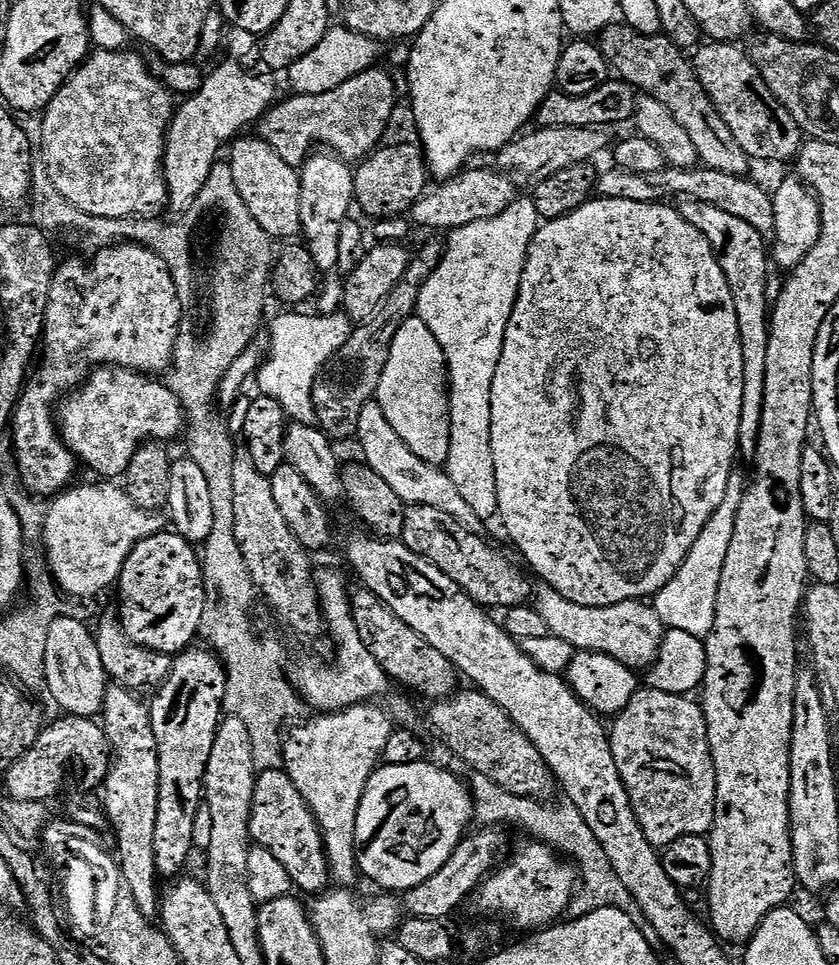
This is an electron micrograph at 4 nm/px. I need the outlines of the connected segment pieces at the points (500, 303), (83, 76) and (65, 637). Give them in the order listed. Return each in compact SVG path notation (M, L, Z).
M518 198L498 218L451 229L440 264L420 287L415 315L430 326L448 363L450 454L446 471L470 510L485 522L498 513L494 454L490 446L490 390L506 326L518 298L530 242L542 221L535 199Z
M132 50L93 51L73 72L42 113L42 142L48 174L67 203L98 218L151 217L168 203L164 173L164 141L174 113L174 96L152 76L140 54Z
M64 614L54 622L54 626L50 626L44 677L48 680L47 695L52 696L61 713L89 718L101 715L110 679L102 666L93 629L85 621Z

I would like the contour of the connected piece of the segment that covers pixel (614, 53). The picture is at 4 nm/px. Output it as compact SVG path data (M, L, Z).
M613 22L599 33L598 47L608 60L609 69L619 79L631 84L637 93L658 98L658 102L662 102L662 106L666 106L666 110L678 118L686 134L690 134L690 139L694 141L694 150L698 150L703 167L722 174L749 175L750 157L742 146L738 146L738 138L730 134L730 126L722 122L722 114L718 114L714 102L710 102L710 94L706 94L685 49L677 46L668 36L638 34L638 30L630 30L630 26L622 22Z

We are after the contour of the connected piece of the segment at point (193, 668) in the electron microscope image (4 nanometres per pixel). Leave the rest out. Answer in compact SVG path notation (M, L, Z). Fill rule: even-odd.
M197 646L189 647L187 650L179 653L172 661L172 669L169 676L166 678L163 685L155 689L153 700L150 700L151 717L154 728L154 736L158 744L158 808L157 821L154 829L154 862L156 863L156 871L161 877L176 876L179 877L184 867L188 864L188 859L194 853L194 818L202 810L204 804L204 775L206 774L206 762L210 762L210 750L214 750L214 738L216 731L222 719L224 712L224 695L226 694L226 674L224 673L224 664L220 661L219 656L207 647L196 648Z

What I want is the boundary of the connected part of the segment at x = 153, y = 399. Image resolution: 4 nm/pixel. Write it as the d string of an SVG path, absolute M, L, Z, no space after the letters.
M105 366L96 369L87 381L75 389L59 405L58 427L64 445L76 455L77 461L84 464L100 478L123 477L126 466L130 466L130 458L140 449L142 444L152 442L169 442L186 428L186 417L183 406L167 383L158 381L151 375L135 372L129 368Z

